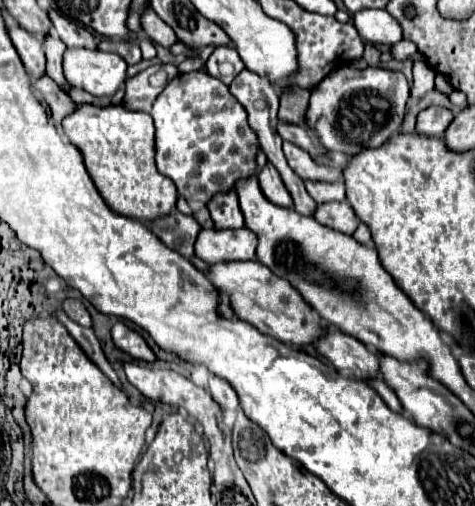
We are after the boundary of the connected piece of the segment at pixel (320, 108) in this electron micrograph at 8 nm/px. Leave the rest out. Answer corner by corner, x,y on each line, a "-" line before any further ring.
341,67
313,87
307,111
309,127
317,133
327,151
355,155
361,149
381,147
391,133
399,129
405,117
409,91
409,81
401,71
383,67

